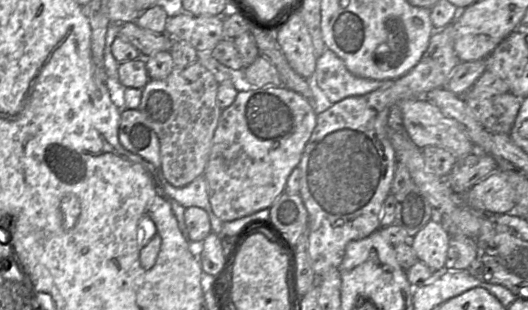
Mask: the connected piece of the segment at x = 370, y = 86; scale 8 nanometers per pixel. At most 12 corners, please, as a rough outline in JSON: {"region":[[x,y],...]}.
{"region":[[328,48],[315,78],[333,104],[386,89],[395,79],[355,76]]}

